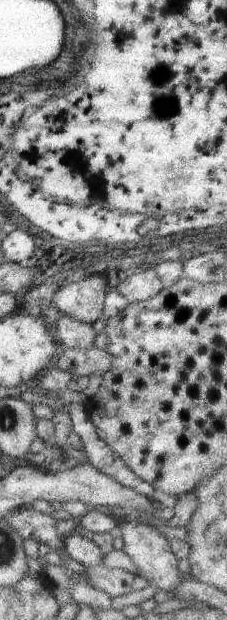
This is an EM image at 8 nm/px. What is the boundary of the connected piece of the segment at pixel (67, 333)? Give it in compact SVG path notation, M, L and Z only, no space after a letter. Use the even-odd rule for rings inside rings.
M64 316L56 319L55 335L66 348L90 349L94 347L96 332L92 324L80 323L78 320Z

